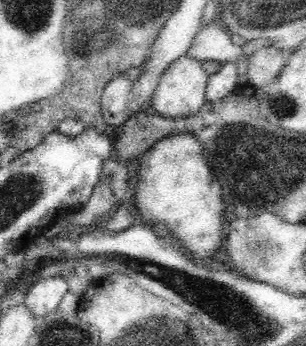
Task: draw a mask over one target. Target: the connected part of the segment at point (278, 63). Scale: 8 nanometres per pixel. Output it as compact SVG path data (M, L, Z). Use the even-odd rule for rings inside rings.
M258 43L257 50L248 56L249 79L248 85L257 90L263 90L269 86L283 70L286 64L287 54L281 49L266 43Z

